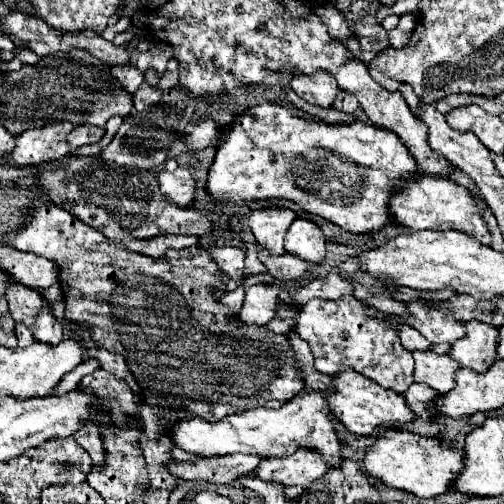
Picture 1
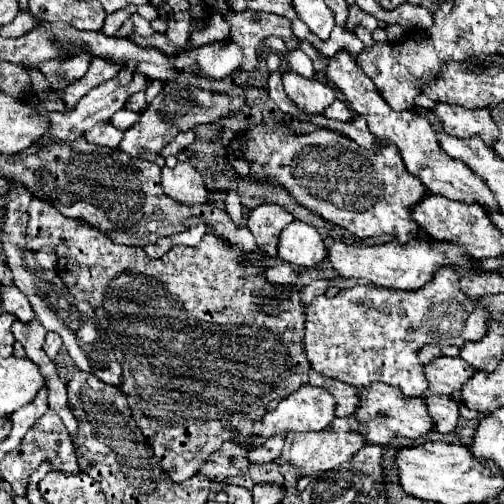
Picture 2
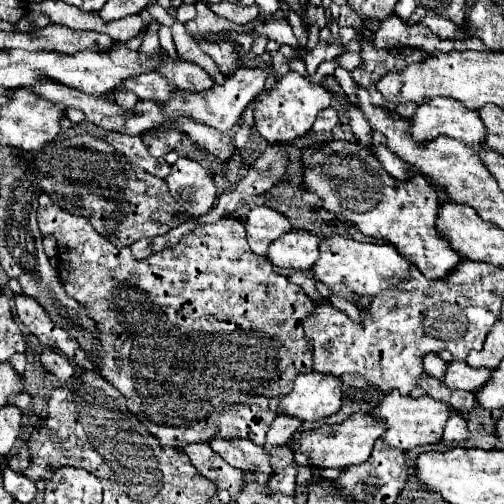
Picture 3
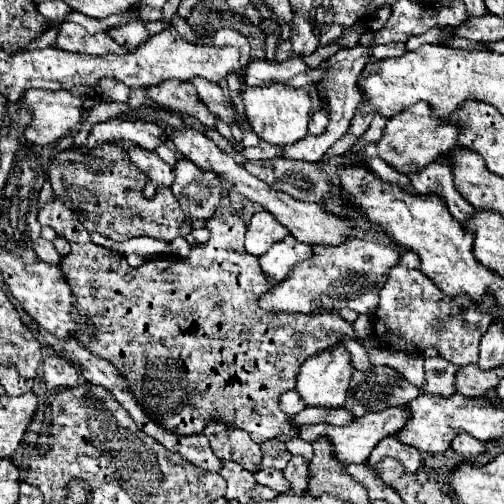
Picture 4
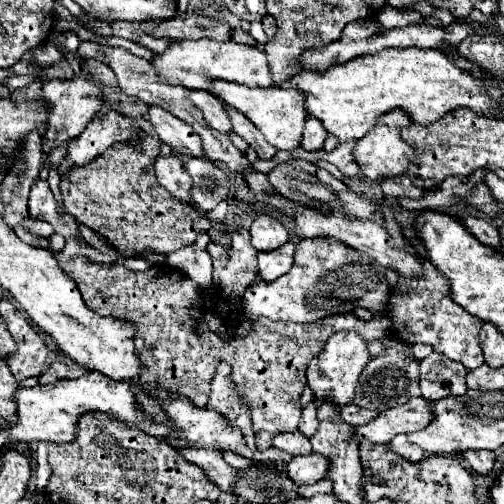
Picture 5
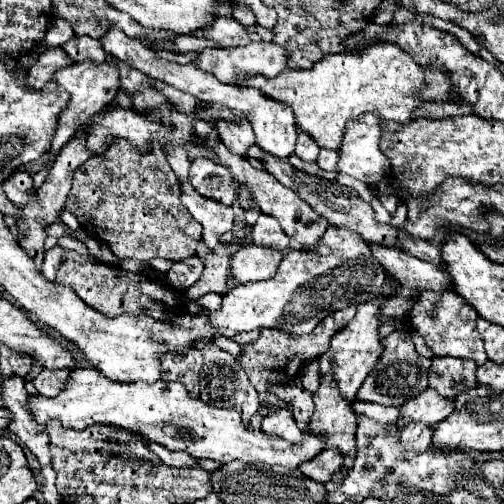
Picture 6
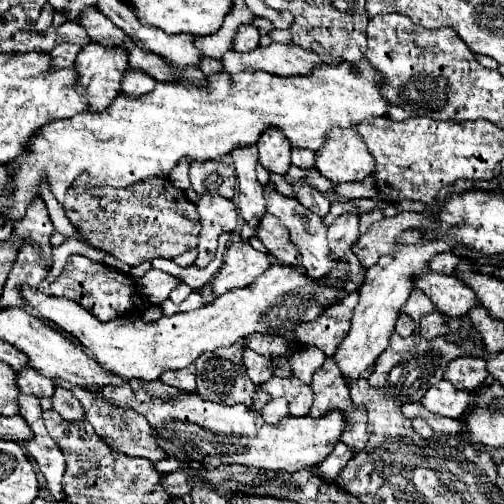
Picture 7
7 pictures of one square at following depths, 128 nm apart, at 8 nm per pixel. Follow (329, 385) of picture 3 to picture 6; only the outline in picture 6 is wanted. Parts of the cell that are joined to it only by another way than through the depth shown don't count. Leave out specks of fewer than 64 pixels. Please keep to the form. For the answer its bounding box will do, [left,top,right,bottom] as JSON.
[318,274,398,402]

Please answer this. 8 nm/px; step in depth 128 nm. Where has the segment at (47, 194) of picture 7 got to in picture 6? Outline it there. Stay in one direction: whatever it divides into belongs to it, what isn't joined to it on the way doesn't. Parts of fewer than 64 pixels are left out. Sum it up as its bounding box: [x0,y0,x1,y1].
[46,60,120,168]

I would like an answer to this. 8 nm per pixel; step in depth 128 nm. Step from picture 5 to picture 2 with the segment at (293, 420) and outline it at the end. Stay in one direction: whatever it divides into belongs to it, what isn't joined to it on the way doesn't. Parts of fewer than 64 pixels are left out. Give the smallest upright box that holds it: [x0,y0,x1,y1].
[26,198,310,482]

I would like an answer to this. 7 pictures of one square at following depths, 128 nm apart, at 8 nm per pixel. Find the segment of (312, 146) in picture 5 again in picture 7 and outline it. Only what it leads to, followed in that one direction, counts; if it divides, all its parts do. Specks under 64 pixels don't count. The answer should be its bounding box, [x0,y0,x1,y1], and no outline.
[292,148,314,168]

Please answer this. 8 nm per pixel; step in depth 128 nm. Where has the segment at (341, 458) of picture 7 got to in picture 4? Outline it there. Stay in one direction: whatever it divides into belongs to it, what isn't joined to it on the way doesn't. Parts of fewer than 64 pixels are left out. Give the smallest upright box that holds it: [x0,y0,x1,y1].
[284,456,310,492]

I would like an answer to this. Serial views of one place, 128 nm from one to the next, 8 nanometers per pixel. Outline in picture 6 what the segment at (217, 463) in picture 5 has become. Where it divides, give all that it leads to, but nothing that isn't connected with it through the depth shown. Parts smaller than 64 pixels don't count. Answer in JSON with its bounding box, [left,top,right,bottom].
[128,430,198,468]

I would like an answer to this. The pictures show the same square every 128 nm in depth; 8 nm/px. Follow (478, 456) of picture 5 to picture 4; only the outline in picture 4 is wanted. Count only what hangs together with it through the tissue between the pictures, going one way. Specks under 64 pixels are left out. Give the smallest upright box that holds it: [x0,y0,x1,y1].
[452,434,486,458]

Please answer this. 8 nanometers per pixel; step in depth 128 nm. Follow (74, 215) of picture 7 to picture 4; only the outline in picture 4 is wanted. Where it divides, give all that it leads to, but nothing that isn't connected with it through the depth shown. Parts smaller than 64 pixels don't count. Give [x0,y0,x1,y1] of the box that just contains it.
[48,144,188,242]

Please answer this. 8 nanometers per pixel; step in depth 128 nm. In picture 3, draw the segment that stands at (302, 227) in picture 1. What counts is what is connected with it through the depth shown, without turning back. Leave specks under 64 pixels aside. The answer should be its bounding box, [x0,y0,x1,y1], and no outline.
[266,230,320,270]

